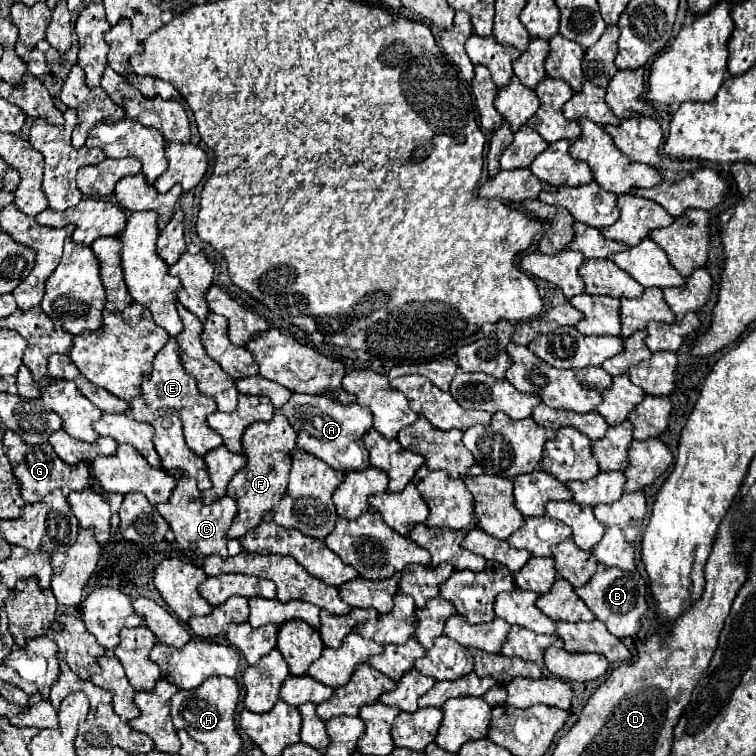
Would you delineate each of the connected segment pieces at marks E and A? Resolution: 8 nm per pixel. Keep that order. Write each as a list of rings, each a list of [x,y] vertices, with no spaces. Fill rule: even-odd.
[[[169,339],[167,345],[155,355],[153,359],[153,373],[151,379],[143,383],[141,387],[141,397],[131,399],[129,409],[133,413],[135,421],[143,421],[143,423],[151,423],[163,409],[177,409],[181,419],[183,419],[183,431],[185,431],[185,439],[187,445],[197,453],[197,455],[205,455],[207,451],[223,445],[221,435],[215,431],[211,431],[211,427],[207,427],[207,415],[217,411],[215,401],[207,395],[201,395],[197,389],[197,383],[193,379],[193,375],[189,375],[181,361],[179,361],[179,343],[175,343],[175,339]]]
[[[293,393],[287,405],[283,405],[283,415],[287,415],[291,427],[299,433],[297,447],[313,453],[321,461],[329,463],[339,471],[361,471],[369,467],[369,455],[363,445],[363,433],[371,429],[373,415],[357,403],[341,405],[329,395],[305,395]]]

